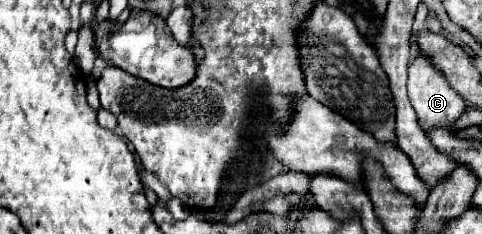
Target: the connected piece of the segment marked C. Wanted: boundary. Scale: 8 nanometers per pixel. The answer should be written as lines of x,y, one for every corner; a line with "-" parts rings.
420,50
414,62
408,66
408,96
418,114
418,122
424,130
430,126
450,126
466,108
462,96
448,84
446,76

